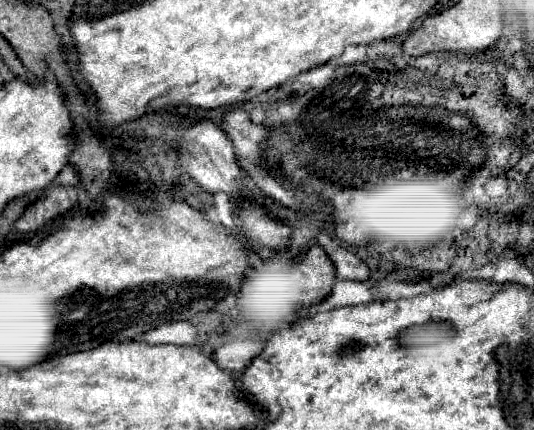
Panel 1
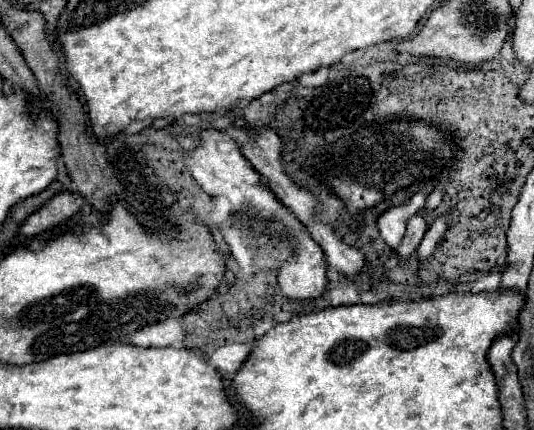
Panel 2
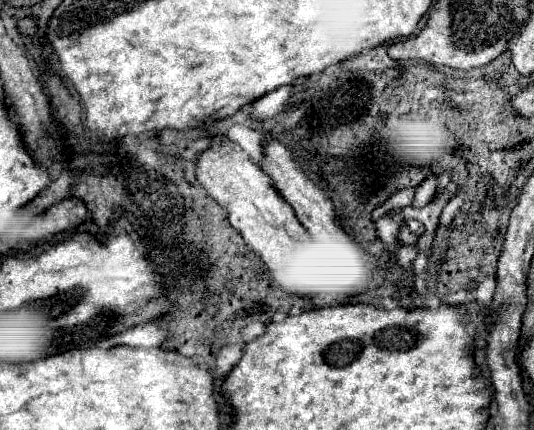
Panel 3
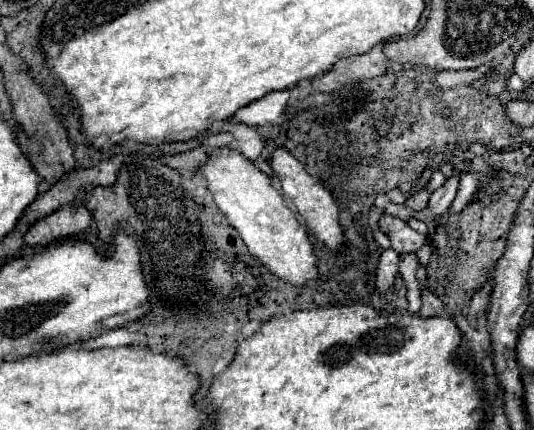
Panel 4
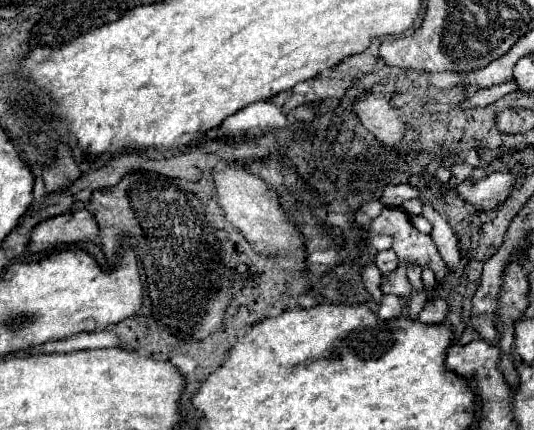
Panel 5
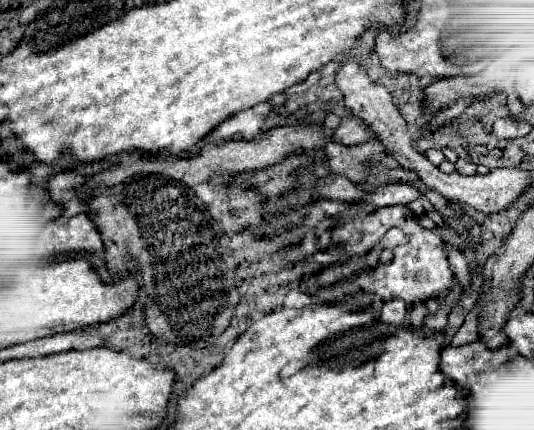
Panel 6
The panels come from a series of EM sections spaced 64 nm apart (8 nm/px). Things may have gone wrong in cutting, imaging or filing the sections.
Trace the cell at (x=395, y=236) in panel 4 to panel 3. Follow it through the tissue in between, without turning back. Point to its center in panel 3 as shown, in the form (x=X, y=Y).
(x=405, y=238)

